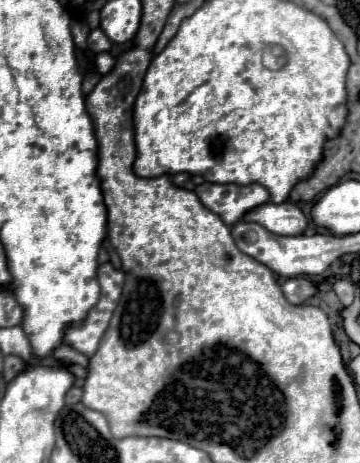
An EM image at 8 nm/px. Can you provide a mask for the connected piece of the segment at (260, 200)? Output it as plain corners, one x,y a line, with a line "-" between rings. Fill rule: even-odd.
205,182
195,188
195,194
211,212
219,214
221,220
231,226
237,224
251,208
265,204
269,200
267,188
261,184
211,184

